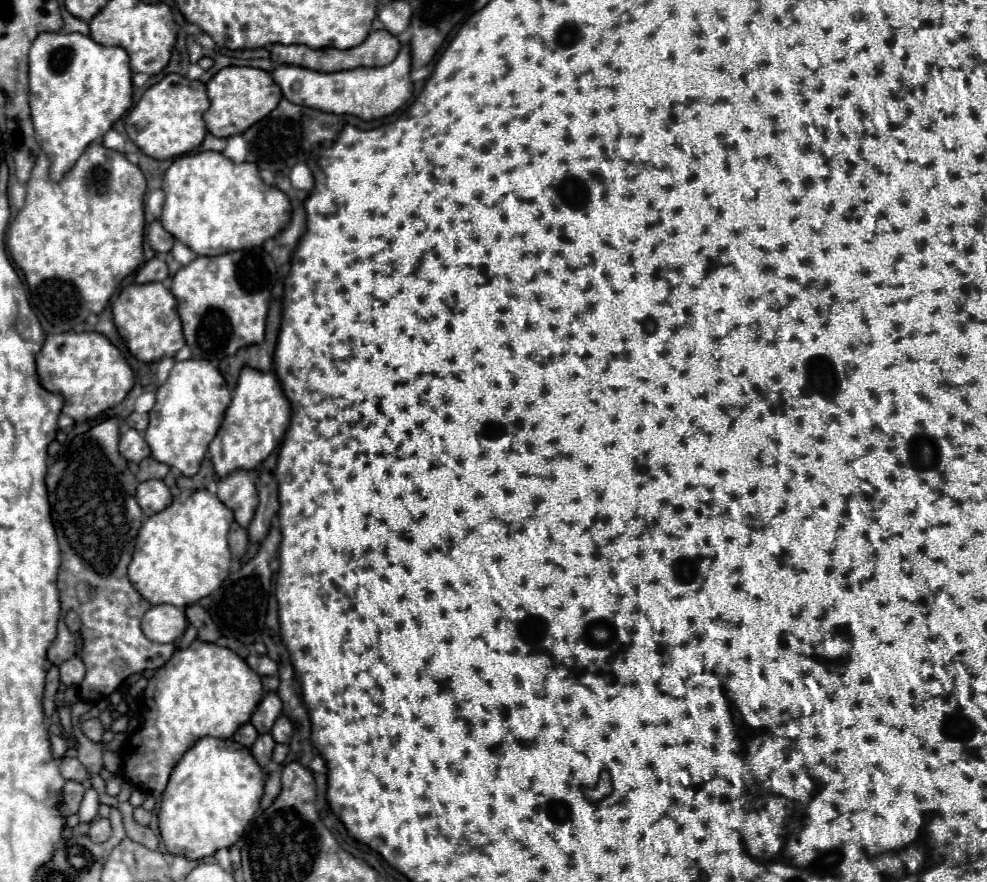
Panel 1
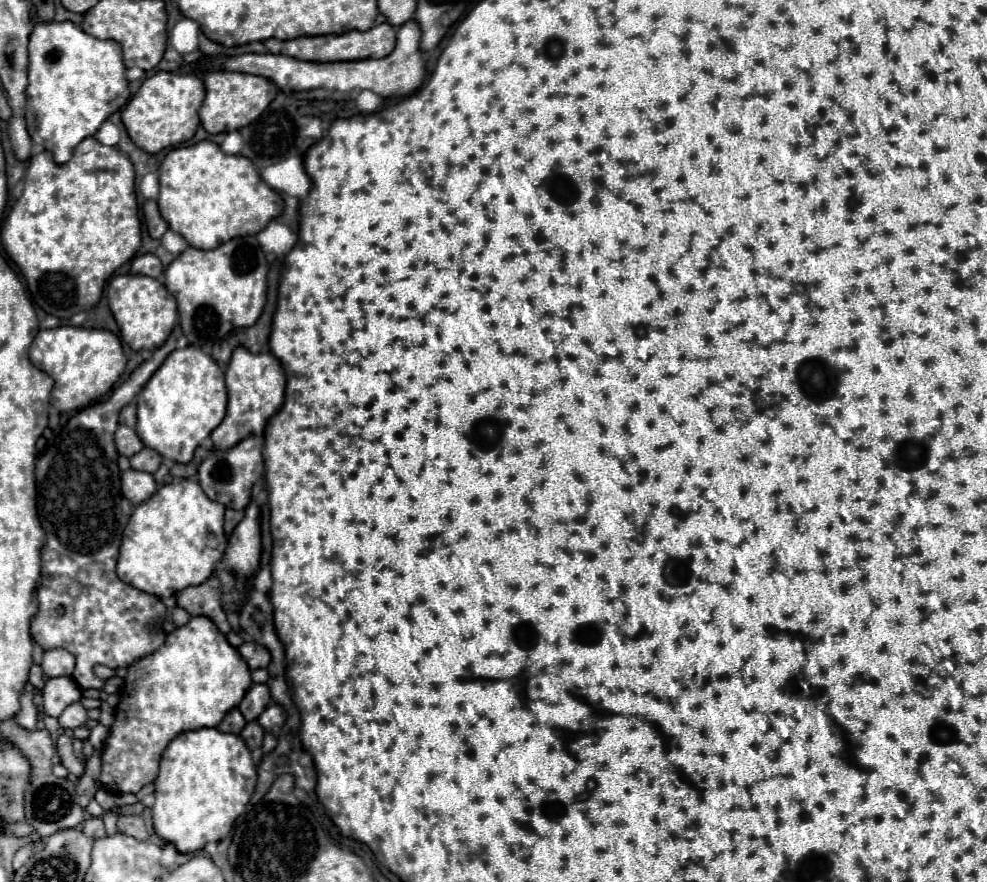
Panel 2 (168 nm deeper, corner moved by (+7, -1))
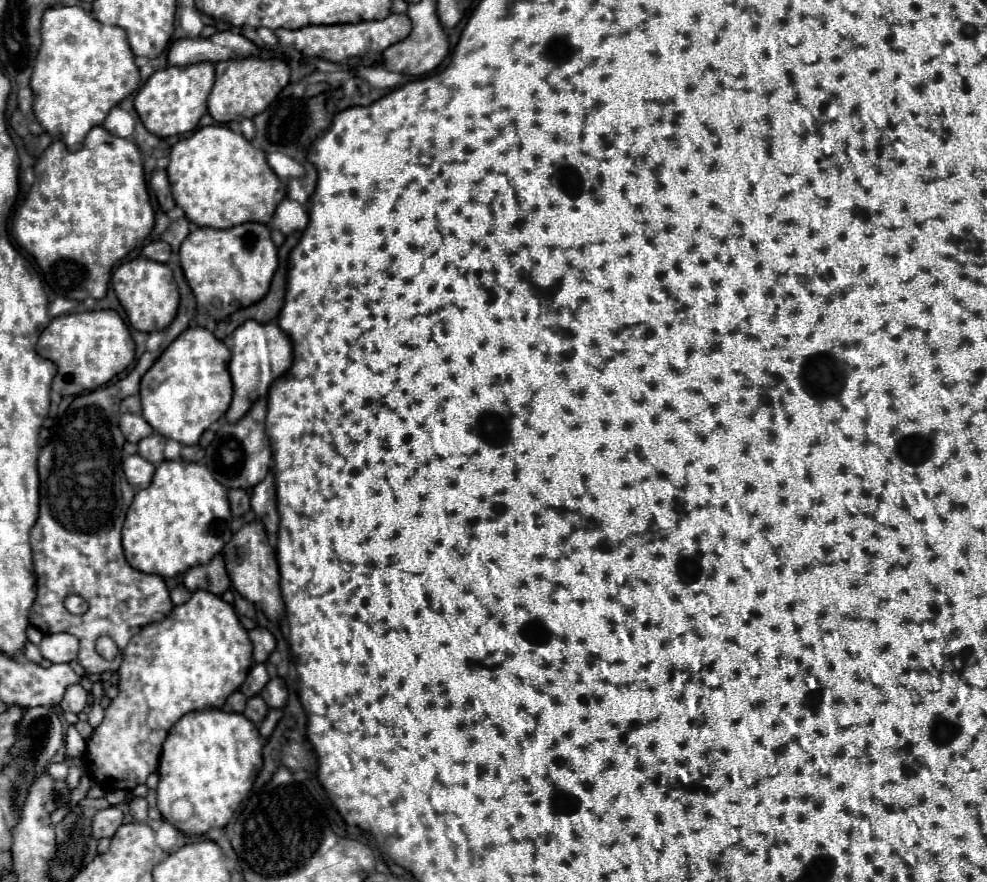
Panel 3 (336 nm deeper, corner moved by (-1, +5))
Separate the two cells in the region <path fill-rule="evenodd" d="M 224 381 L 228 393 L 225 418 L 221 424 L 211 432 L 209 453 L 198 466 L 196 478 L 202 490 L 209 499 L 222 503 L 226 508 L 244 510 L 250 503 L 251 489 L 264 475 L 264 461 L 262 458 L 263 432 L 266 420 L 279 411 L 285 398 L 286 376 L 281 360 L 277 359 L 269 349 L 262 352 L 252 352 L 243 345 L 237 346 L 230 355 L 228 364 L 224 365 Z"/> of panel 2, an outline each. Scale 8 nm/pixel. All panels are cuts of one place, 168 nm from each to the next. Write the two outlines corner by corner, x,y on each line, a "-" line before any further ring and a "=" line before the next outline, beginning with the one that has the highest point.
243,345
237,346
230,355
228,364
224,365
224,381
228,393
228,402
226,407
225,418
221,420
221,424
215,427
211,432
209,441
211,447
224,450
230,449
233,445
239,443
241,439
245,439
248,435
263,435
266,426
266,420
279,411
281,404
285,398
286,376
281,360
277,359
269,349
262,352
252,352
=
248,435
230,449
209,447
207,457
198,466
196,478
209,499
222,503
226,508
244,510
250,503
251,489
264,475
262,458
263,435

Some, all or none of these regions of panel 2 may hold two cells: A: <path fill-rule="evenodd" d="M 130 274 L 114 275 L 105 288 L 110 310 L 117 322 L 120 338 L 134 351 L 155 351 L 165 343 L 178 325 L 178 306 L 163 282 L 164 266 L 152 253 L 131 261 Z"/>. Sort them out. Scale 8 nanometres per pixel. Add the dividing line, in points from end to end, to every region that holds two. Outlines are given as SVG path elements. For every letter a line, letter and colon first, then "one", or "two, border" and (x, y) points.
A: two, border (130, 274), (147, 274), (162, 279)

